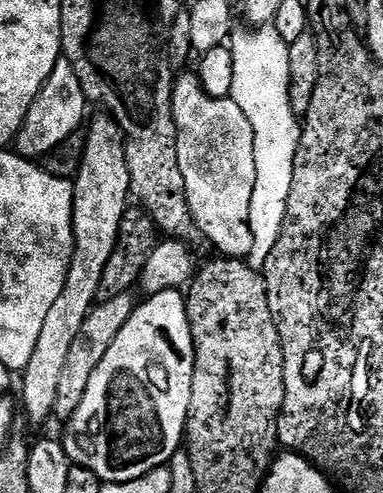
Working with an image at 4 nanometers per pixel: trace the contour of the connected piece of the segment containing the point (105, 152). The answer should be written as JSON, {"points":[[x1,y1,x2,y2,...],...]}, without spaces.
{"points":[[101,115,89,117,88,127,85,129,86,149,83,150,82,161,78,164,78,177,73,177,72,180,74,253,70,259,68,278,64,282,64,290,60,290,60,298,52,302,48,318,44,318,44,327,40,330,40,339,36,342,36,350,32,350,28,366,20,373,20,408,21,411,22,408,26,411,25,419,31,425,42,424,46,419,51,419,64,362,68,358,72,341,75,340,76,334,80,334,80,326,84,326,84,318,95,305,96,290,100,286,100,278,104,278,104,266,108,266,112,258,122,215,126,213,128,201,131,199,126,161,126,133,120,130,113,116]]}

